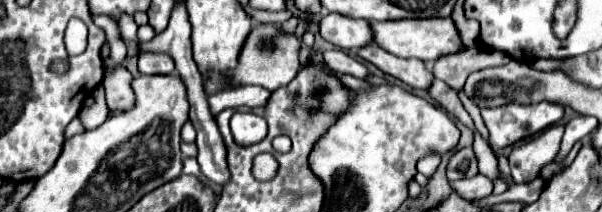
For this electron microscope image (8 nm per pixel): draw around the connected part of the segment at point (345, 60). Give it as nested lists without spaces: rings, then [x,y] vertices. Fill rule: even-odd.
[[[339,48],[325,52],[325,54],[323,54],[323,60],[325,60],[325,64],[327,64],[331,70],[341,72],[341,74],[351,74],[351,76],[355,76],[355,78],[359,78],[359,80],[365,80],[365,78],[371,76],[371,72],[369,72],[369,68],[367,68],[365,64],[357,62],[355,58],[351,58],[347,52],[343,52],[343,50],[339,50]]]

